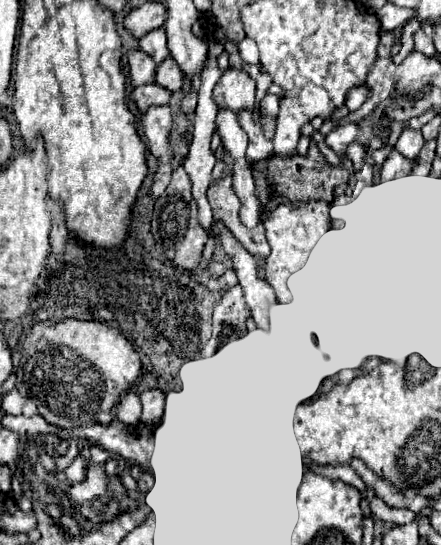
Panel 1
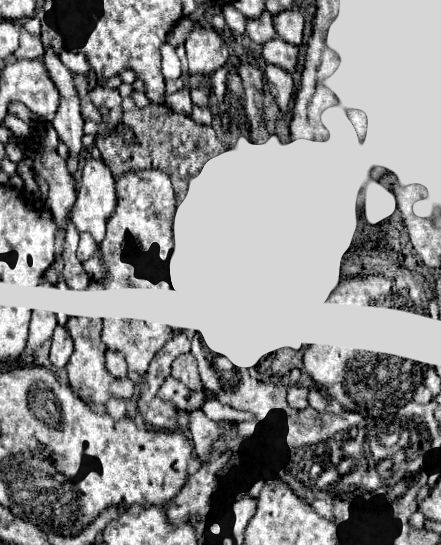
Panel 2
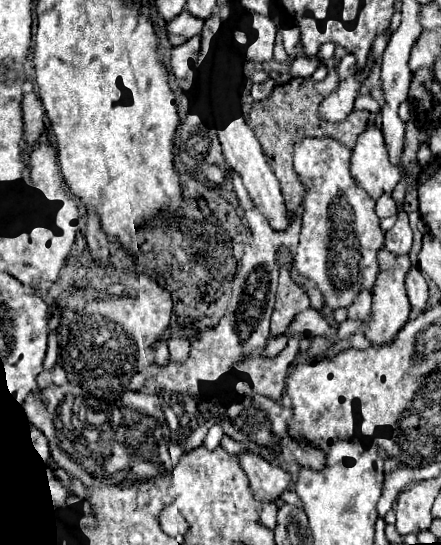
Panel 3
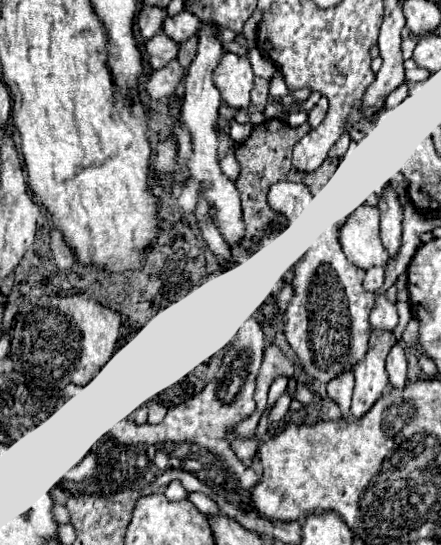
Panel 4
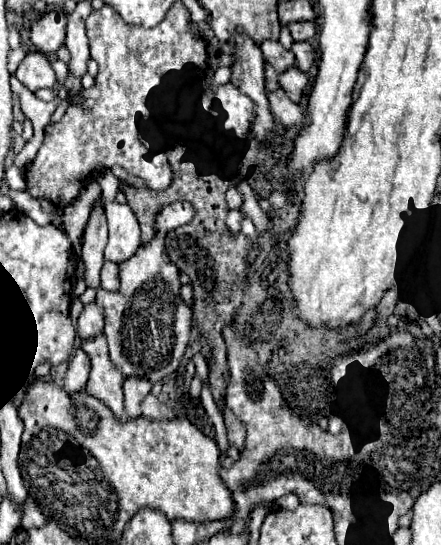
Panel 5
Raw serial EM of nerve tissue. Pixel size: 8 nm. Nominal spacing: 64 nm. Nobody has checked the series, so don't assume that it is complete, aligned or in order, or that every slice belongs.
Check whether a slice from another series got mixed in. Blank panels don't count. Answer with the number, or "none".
none

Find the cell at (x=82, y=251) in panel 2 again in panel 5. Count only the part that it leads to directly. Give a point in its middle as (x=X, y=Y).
(x=109, y=280)

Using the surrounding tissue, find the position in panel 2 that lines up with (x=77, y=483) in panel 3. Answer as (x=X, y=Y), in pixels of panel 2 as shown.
(x=410, y=499)

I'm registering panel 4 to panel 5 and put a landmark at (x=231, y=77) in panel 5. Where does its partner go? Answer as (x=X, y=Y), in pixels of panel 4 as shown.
(x=236, y=52)

